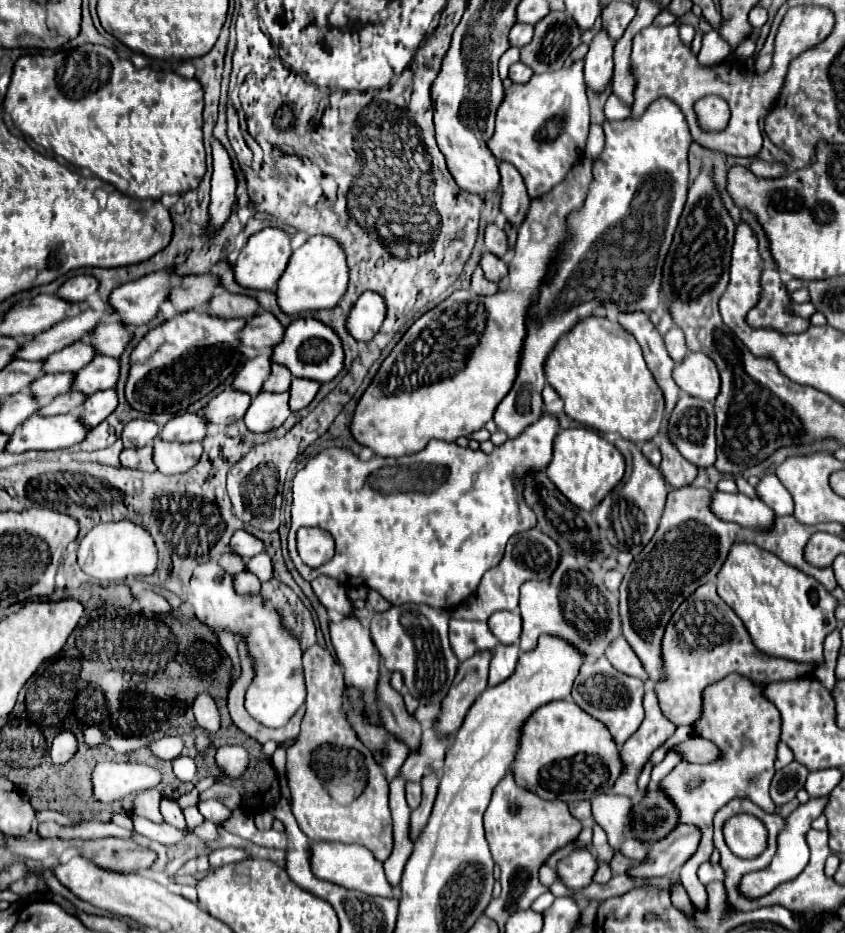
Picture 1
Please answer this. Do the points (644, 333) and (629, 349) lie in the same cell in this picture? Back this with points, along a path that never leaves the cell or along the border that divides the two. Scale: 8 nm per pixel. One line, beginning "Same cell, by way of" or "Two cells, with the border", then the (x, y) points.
Two cells, with the border (615, 319), (620, 326), (623, 326), (636, 338), (638, 344), (642, 347), (647, 367), (660, 385), (661, 391), (663, 391), (665, 398), (665, 420)

